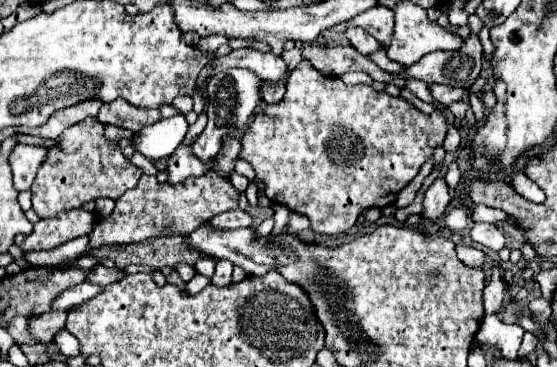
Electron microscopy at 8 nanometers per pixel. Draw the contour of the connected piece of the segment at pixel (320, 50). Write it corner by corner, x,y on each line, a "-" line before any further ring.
306,45
302,49
302,55
322,75
338,77
338,75
348,73
348,71
364,71
374,81
392,83
398,89
404,89
404,83
406,83
404,77
394,77
394,75
382,71
370,57
360,55
358,51
354,51
354,47
348,47
348,45
326,45
326,47
310,47
310,45

